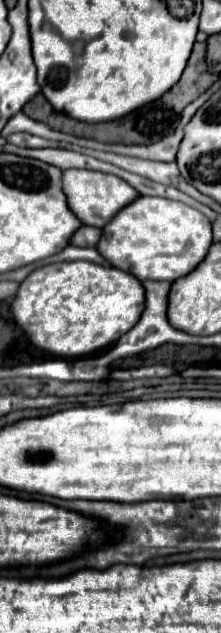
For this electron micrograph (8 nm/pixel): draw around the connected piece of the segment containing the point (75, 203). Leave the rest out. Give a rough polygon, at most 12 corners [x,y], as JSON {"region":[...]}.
{"region":[[61,175],[69,209],[103,227],[137,195],[115,175]]}

